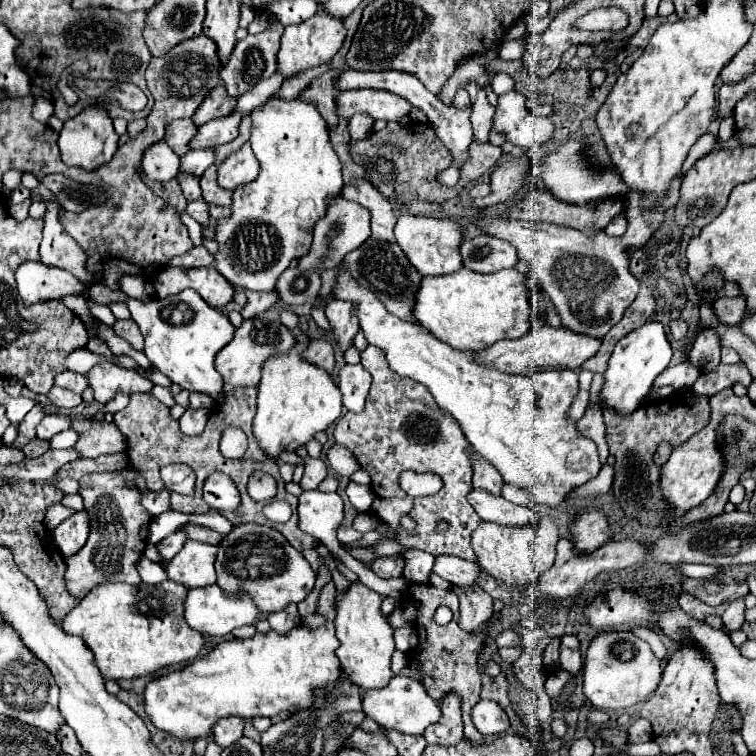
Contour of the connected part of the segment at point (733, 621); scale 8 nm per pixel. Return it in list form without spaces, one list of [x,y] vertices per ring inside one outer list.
[[[741,597],[741,599],[735,599],[735,601],[729,605],[729,609],[721,615],[723,625],[725,625],[727,631],[737,631],[737,629],[741,629],[741,625],[745,623],[745,621],[743,621],[743,605],[745,605],[745,599],[743,599],[743,597]]]

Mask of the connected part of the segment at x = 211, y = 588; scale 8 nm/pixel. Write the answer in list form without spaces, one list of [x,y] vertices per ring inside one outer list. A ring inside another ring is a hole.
[[[207,585],[207,587],[189,591],[187,601],[185,601],[185,619],[195,631],[199,631],[203,635],[223,637],[241,625],[257,625],[263,619],[263,615],[255,607],[255,603],[251,603],[251,595],[247,595],[247,593],[223,595],[223,589],[219,585]]]

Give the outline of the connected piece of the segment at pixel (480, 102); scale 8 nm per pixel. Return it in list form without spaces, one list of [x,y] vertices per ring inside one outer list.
[[[483,88],[477,95],[476,101],[472,104],[470,121],[473,129],[473,139],[479,143],[489,141],[489,131],[492,126],[492,118],[495,114],[495,107],[487,101],[487,96]]]

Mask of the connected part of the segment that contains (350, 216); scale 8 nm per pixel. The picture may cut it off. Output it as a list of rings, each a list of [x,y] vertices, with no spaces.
[[[339,193],[339,199],[331,199],[331,207],[327,207],[327,215],[315,223],[313,229],[313,245],[311,251],[299,259],[299,265],[295,269],[283,271],[279,277],[275,289],[281,297],[281,305],[303,305],[313,303],[321,289],[321,269],[335,269],[343,257],[349,251],[355,251],[363,241],[367,241],[371,235],[369,227],[369,211],[357,203],[351,203],[349,199],[343,199]]]

